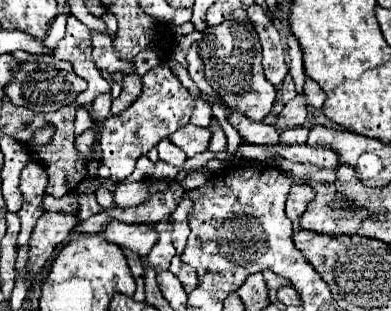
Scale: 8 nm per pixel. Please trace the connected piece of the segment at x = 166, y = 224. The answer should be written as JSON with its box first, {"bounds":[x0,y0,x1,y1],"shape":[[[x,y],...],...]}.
{"bounds":[146,220,176,270],"shape":[[[160,220],[156,224],[148,224],[156,234],[158,234],[158,242],[154,244],[154,248],[150,250],[150,254],[146,256],[146,262],[156,270],[168,270],[170,268],[170,260],[176,254],[176,248],[172,244],[172,222],[168,220]]]}

